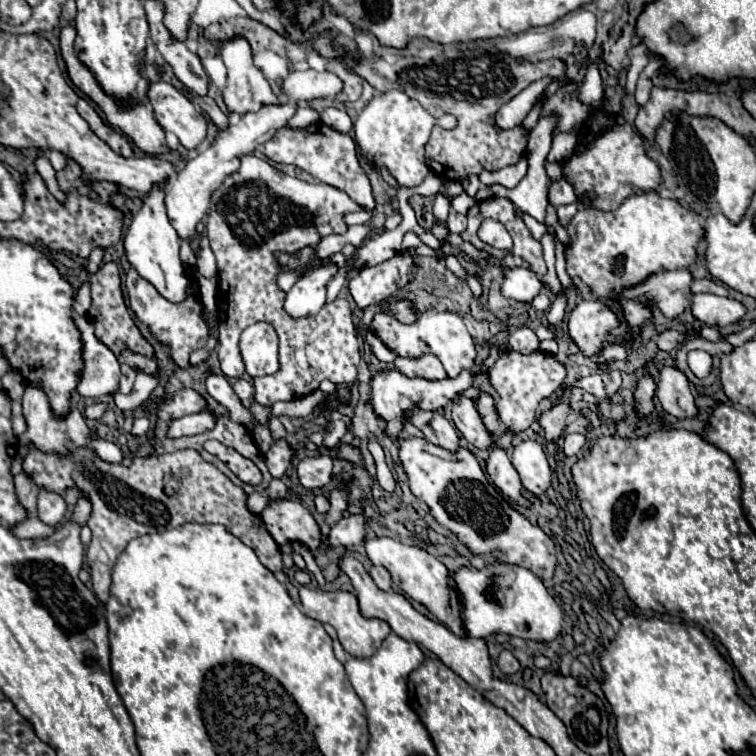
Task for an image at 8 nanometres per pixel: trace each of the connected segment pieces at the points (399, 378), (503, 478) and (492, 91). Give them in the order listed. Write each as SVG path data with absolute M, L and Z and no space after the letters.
M386 370L386 372L378 372L372 380L372 410L378 418L382 418L386 422L384 432L390 438L398 438L398 434L404 430L404 422L408 420L408 410L412 408L420 408L420 410L440 410L444 408L456 394L464 392L466 388L472 386L472 372L462 372L458 378L446 378L442 382L426 382L424 378L414 378L410 380L408 376L400 374L398 370Z
M494 446L494 448L490 450L490 458L486 460L486 470L488 470L492 482L494 482L508 498L512 498L512 500L518 502L520 506L528 508L528 502L526 502L526 500L522 498L522 494L520 494L520 490L522 490L520 476L518 476L518 472L516 472L514 466L512 466L506 448Z
M452 44L442 46L442 56L438 56L438 60L400 58L390 64L384 58L366 58L360 54L360 62L356 64L354 72L380 92L402 90L410 98L416 98L434 118L440 118L442 114L456 116L456 128L432 128L432 136L426 144L426 160L436 176L462 182L470 174L480 174L482 170L500 170L504 166L516 164L524 156L528 134L522 128L498 128L494 124L494 112L520 90L524 90L530 82L544 76L564 76L566 64L558 58L532 64L516 60L510 54L502 54L494 48L470 52L468 44Z

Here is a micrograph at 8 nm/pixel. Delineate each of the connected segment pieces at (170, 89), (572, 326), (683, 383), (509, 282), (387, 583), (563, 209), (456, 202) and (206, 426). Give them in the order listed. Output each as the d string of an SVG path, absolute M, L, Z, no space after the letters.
M162 80L150 82L148 100L154 108L158 124L176 134L184 148L194 150L206 138L208 122L204 114L172 84Z
M584 300L570 312L568 336L584 356L594 358L604 348L606 332L618 324L620 318L614 310L598 300Z
M664 366L658 372L658 390L656 396L662 408L676 418L694 418L698 414L688 378L674 366Z
M510 268L510 272L504 274L502 294L510 300L532 302L542 288L544 284L540 282L540 278L528 268Z
M372 566L372 568L370 568L370 576L372 576L372 580L376 582L378 588L390 590L392 580L390 580L390 572L388 572L384 566Z
M574 202L574 204L566 204L566 206L560 206L560 208L558 208L558 222L566 228L566 226L570 224L570 220L576 216L578 208L580 208L578 202Z
M462 192L458 198L454 198L454 200L452 200L452 206L454 206L454 210L456 210L456 212L466 214L466 212L468 212L468 208L470 208L470 206L474 206L474 202L476 202L476 200L474 200L472 196L468 196L466 192Z
M202 412L202 414L190 414L184 418L178 418L172 422L172 426L168 428L168 436L170 438L180 438L180 436L192 436L192 434L200 434L206 432L214 426L216 418L210 412Z

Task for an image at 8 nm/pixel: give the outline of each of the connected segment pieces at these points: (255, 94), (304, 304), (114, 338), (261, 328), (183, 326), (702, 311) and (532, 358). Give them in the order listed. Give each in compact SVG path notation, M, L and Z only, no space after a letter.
M236 38L236 40L226 42L222 46L220 56L228 68L228 86L224 90L224 102L226 102L228 112L236 112L242 116L248 112L258 112L266 104L280 104L276 94L270 90L270 84L266 82L264 74L252 66L252 50L244 38Z
M322 266L322 270L314 270L314 274L306 274L306 278L300 278L290 292L286 292L284 298L284 310L290 318L308 318L318 314L318 310L326 302L326 282L330 282L330 266Z
M106 262L104 266L100 266L100 270L90 278L90 284L92 284L92 304L90 304L90 310L88 310L88 318L94 326L96 338L102 344L106 344L114 354L120 354L120 350L130 348L132 352L154 358L152 346L144 340L144 336L140 336L140 330L136 328L136 324L132 322L132 318L128 314L128 308L124 304L122 290L120 290L120 276L118 276L116 264Z
M268 322L248 326L240 336L238 348L244 368L252 378L274 374L278 370L278 336Z
M130 270L126 274L125 287L128 292L128 304L130 308L134 310L136 318L146 324L152 332L152 336L162 342L164 346L168 346L170 350L170 356L172 356L172 362L178 366L178 368L184 368L188 370L192 364L188 362L190 360L190 354L198 348L204 348L206 346L206 340L208 340L208 332L206 332L206 324L204 324L204 318L202 318L202 302L196 294L196 290L190 290L186 302L182 302L182 306L178 304L172 304L172 302L166 302L156 290L154 286L150 286L150 282L146 282L142 276L138 276L136 270Z
M696 294L692 300L692 314L702 324L726 328L738 322L746 314L746 308L744 304L732 298L722 298L714 294Z
M532 352L530 356L504 356L502 360L496 360L496 364L490 370L490 380L492 386L498 392L498 414L502 422L502 430L512 430L512 432L524 432L530 428L530 424L536 420L536 406L542 398L552 396L558 386L562 384L566 376L564 366L558 364L558 360L550 354L544 352Z

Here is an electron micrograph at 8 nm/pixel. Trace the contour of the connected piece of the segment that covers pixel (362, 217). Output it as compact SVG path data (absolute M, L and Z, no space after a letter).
M358 210L358 212L350 212L350 214L344 214L342 218L344 218L344 222L346 222L348 226L352 226L352 224L368 224L368 220L370 220L370 212Z

